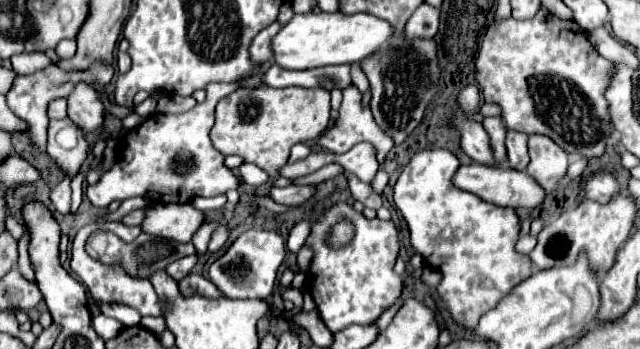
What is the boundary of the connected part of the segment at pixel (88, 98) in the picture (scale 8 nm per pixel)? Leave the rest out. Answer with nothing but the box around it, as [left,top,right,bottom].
[68,84,104,134]

